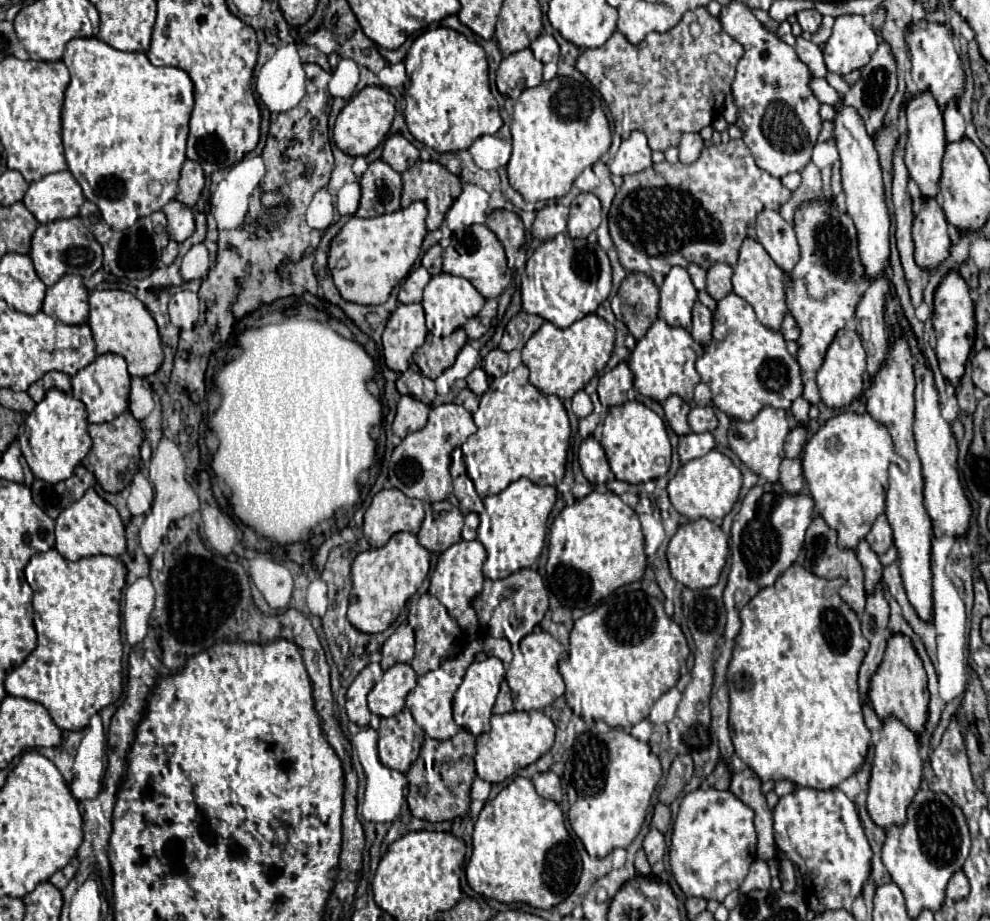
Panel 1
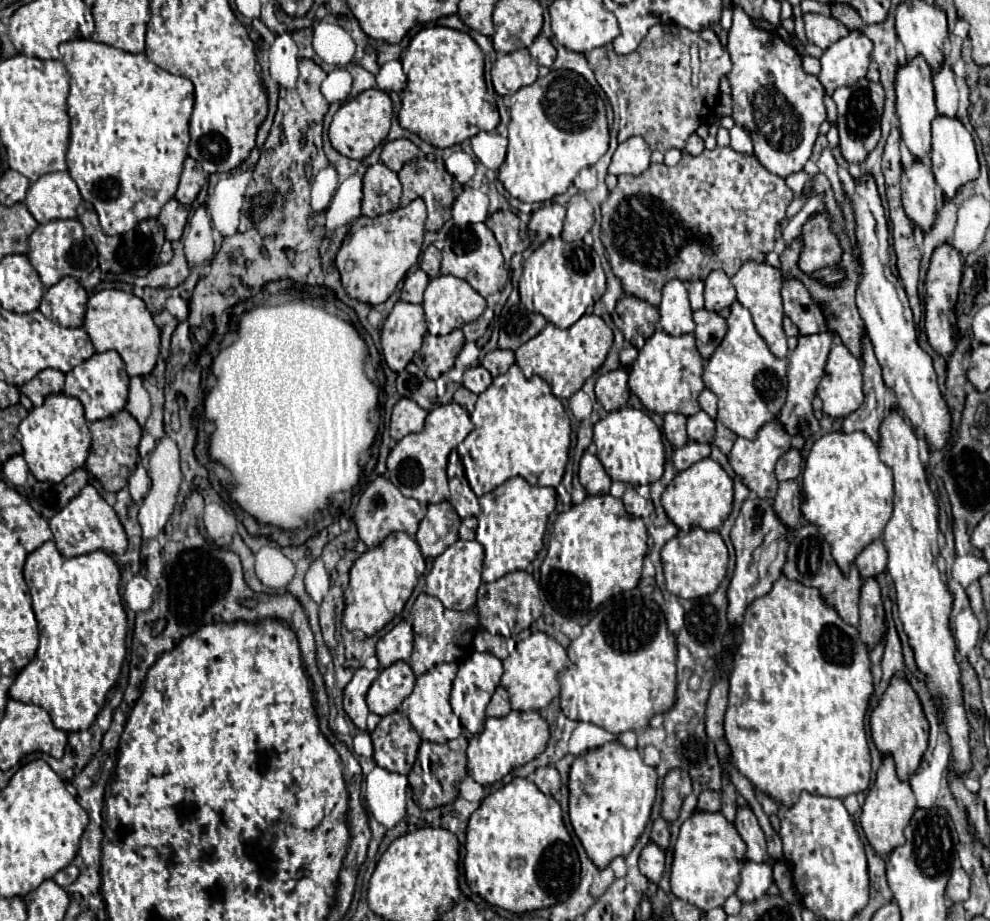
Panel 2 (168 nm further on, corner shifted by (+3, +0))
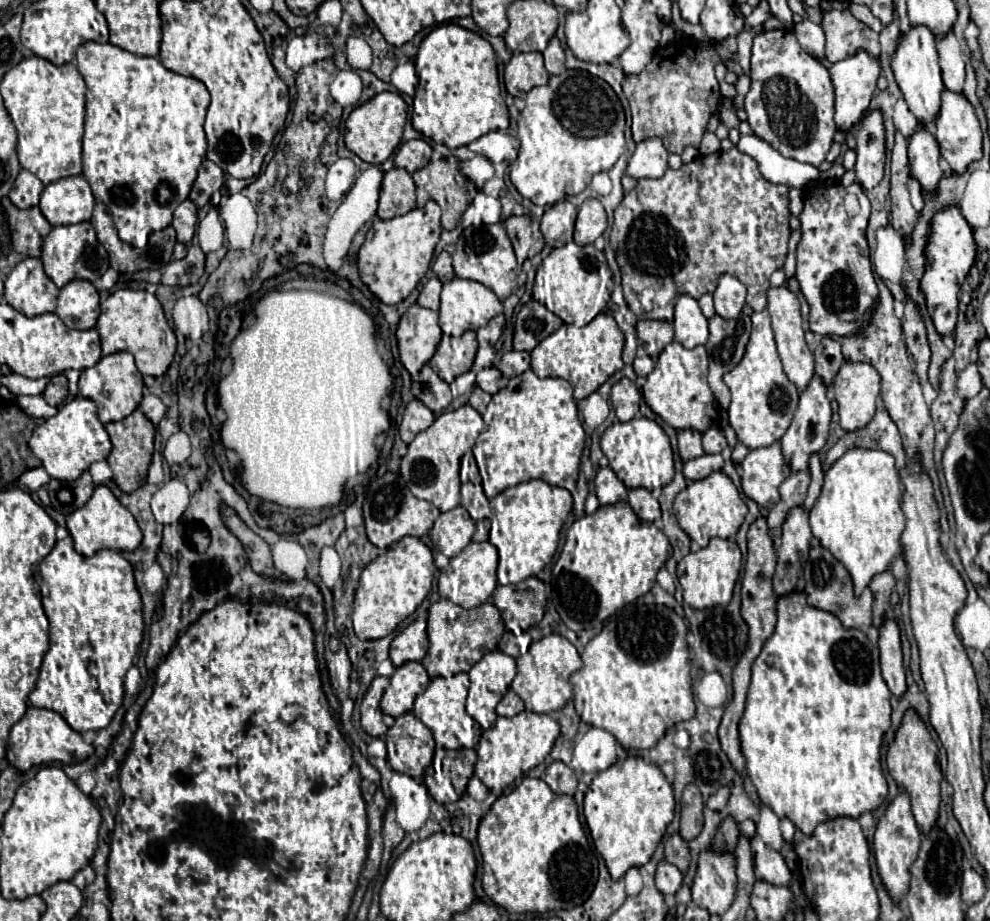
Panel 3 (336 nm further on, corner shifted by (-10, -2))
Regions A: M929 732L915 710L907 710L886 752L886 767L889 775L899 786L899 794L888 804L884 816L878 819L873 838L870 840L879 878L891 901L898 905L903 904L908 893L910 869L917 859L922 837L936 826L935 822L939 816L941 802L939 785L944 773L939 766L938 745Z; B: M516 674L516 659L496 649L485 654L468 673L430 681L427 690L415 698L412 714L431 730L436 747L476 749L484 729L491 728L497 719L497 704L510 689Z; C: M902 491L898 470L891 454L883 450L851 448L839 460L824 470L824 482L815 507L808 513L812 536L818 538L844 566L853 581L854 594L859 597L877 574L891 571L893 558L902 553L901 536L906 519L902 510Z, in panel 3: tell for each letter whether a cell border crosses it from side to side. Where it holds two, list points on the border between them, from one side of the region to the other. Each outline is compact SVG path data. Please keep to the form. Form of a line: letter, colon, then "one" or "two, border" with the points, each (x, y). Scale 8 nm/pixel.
A: two, border (899, 791), (904, 791), (907, 794), (914, 821), (918, 830), (923, 835)
B: two, border (468, 673), (469, 685), (465, 698), (465, 710), (483, 729)
C: one

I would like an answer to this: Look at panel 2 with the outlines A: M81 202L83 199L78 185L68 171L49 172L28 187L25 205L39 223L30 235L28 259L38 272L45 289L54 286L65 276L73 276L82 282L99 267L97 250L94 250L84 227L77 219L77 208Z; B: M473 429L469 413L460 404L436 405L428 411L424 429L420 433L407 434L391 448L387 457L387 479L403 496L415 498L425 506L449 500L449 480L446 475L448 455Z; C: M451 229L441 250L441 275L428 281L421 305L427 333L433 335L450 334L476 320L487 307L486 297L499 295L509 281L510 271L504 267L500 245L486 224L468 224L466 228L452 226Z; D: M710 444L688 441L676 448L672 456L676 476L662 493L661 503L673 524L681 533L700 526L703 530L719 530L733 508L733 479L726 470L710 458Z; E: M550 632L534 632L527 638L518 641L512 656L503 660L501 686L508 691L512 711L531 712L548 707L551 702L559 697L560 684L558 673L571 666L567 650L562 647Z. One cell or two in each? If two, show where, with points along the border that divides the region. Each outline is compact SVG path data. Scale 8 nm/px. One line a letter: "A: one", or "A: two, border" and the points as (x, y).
A: two, border (76, 219), (57, 218), (39, 224)
B: one
C: two, border (441, 275), (450, 274), (465, 279), (485, 299)
D: two, border (708, 457), (704, 457), (677, 471)
E: one

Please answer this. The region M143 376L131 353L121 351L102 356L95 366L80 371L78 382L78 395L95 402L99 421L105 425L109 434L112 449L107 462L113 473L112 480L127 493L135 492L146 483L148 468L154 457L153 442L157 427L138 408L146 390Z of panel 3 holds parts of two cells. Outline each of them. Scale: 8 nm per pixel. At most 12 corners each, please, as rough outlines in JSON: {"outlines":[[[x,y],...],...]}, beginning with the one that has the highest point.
{"outlines":[[[130,352],[80,371],[78,395],[104,425],[127,418],[146,390]],[[137,408],[105,428],[112,480],[146,483],[157,427]]]}

